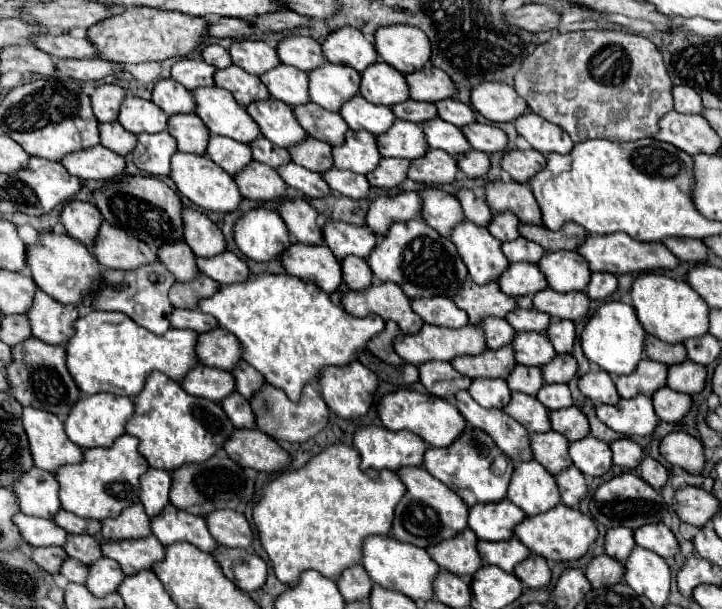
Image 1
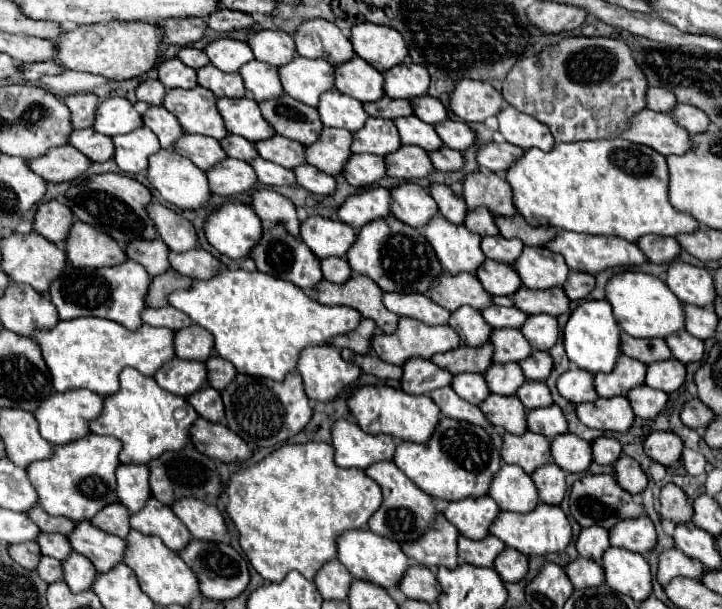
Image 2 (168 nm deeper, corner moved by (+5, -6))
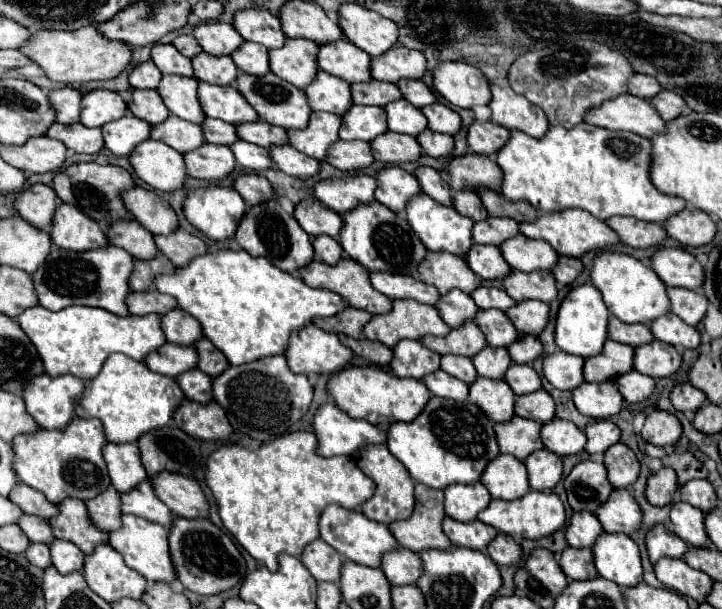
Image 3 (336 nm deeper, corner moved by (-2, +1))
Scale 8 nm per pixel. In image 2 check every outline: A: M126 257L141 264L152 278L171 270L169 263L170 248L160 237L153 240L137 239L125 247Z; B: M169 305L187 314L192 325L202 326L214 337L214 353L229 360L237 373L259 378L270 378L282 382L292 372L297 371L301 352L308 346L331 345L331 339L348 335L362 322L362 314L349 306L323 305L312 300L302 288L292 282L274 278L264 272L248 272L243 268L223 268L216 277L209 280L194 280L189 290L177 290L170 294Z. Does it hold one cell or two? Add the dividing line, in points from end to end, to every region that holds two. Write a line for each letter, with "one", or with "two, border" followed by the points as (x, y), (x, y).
A: one
B: one

